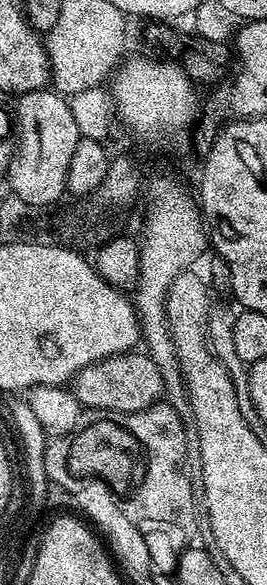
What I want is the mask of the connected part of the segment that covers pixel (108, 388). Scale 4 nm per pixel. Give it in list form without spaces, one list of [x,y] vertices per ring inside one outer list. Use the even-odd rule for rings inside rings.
[[[143,350],[122,352],[85,366],[73,378],[73,391],[84,409],[110,412],[140,412],[164,395],[158,367]]]

